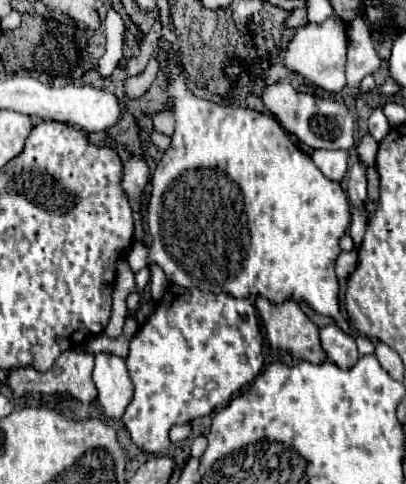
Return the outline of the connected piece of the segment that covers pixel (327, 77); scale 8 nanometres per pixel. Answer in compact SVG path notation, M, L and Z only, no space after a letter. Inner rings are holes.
M329 18L325 24L315 26L315 24L305 24L303 28L297 30L293 40L289 42L289 48L281 52L281 56L273 56L267 60L259 62L259 68L267 68L271 62L281 62L287 68L299 72L305 76L309 82L315 86L327 90L327 92L341 92L345 88L345 54L347 54L347 34L345 26L337 18Z

